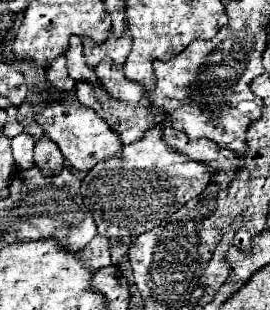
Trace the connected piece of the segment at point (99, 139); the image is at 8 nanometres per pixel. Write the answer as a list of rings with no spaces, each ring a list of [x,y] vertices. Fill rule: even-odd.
[[[74,103],[48,105],[42,113],[34,115],[34,121],[44,129],[44,135],[58,145],[66,163],[76,171],[90,171],[98,161],[122,151],[122,143],[116,131],[112,131],[94,111],[88,111],[88,107]]]

